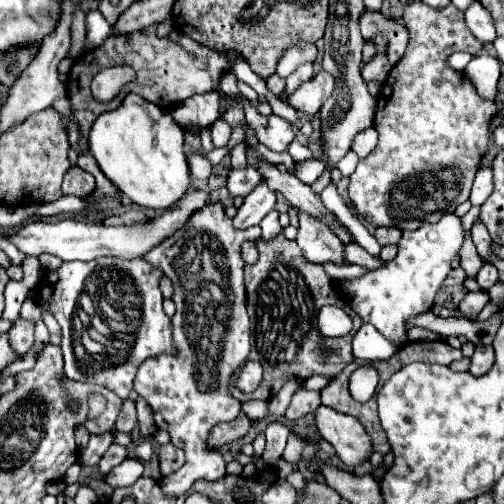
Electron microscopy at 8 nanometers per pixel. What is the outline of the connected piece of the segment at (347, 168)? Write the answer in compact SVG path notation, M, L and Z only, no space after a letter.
M350 150L338 164L336 164L336 168L340 170L340 174L342 174L342 178L348 178L352 172L354 172L354 168L356 168L356 164L358 164L358 156Z

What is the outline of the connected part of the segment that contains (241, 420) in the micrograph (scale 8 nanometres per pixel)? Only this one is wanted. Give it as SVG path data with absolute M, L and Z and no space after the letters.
M240 412L240 416L234 422L222 422L216 424L208 436L208 448L220 448L224 444L230 444L234 440L240 440L248 428L250 428L250 418L244 416L244 412Z

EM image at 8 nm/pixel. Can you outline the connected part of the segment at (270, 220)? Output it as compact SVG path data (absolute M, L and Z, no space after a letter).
M272 210L262 222L260 222L260 228L262 228L262 240L270 240L270 238L276 238L282 228L278 224L278 212Z

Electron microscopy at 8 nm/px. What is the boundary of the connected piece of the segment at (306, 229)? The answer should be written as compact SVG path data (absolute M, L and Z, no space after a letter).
M298 210L299 228L295 241L300 250L304 252L304 258L316 264L334 262L344 264L344 244L342 240L332 234L332 230L314 216L308 216L308 212Z

